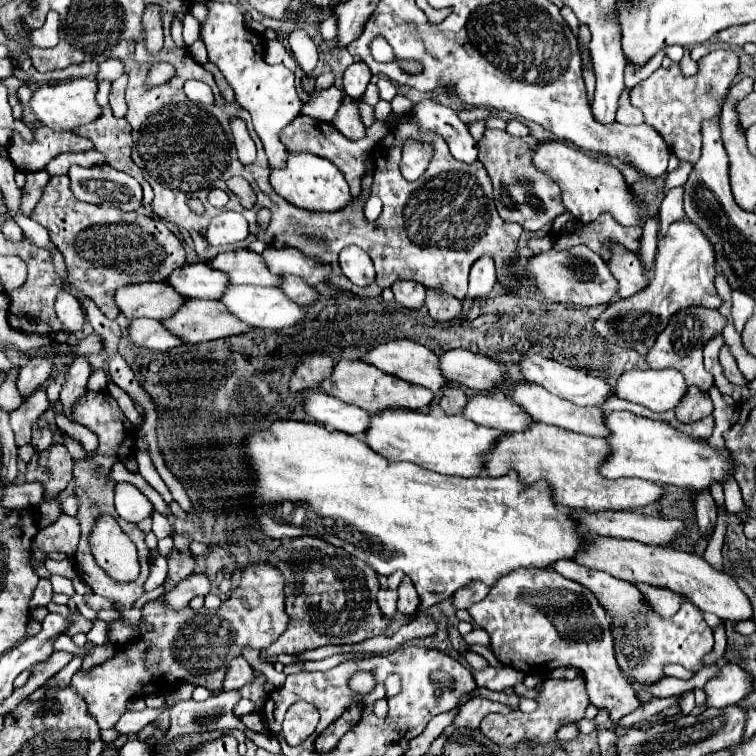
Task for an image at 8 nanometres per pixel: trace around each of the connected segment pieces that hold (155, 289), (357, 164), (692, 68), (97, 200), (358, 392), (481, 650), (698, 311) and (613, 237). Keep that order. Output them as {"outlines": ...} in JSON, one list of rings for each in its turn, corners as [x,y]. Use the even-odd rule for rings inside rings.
{"outlines":[[[[164,281],[126,285],[116,293],[116,305],[128,319],[170,317],[174,309],[180,307],[180,301],[186,301],[186,297],[180,297],[180,293]]],[[[296,117],[288,127],[284,127],[284,131],[280,133],[280,141],[284,143],[284,147],[292,153],[300,153],[300,151],[308,151],[308,153],[314,153],[318,157],[324,157],[328,161],[332,161],[344,175],[344,179],[348,181],[350,185],[350,193],[352,197],[358,197],[360,195],[360,179],[362,175],[366,173],[366,157],[368,153],[374,149],[374,145],[386,135],[388,132],[388,126],[385,122],[376,121],[372,127],[368,127],[366,131],[366,137],[358,139],[358,141],[350,141],[346,139],[344,135],[340,137],[340,133],[330,125],[330,123],[324,123],[324,121],[316,121],[316,119],[310,119],[310,117]]],[[[684,49],[684,57],[680,59],[678,67],[680,67],[680,71],[682,71],[684,77],[692,77],[692,75],[698,73],[698,63],[694,63],[694,61],[690,59],[690,51],[688,51],[688,49]]],[[[110,165],[80,167],[68,171],[74,197],[92,205],[108,205],[122,211],[136,211],[142,203],[142,187],[130,175],[112,169]]],[[[342,359],[334,371],[332,377],[326,379],[320,387],[320,391],[338,397],[340,401],[358,405],[362,409],[366,409],[368,413],[380,413],[384,409],[424,409],[432,403],[434,393],[430,389],[424,389],[420,385],[412,385],[408,381],[402,381],[398,377],[392,377],[380,369],[376,369],[374,365],[368,365],[364,361],[350,361],[350,359]]],[[[478,644],[477,645],[467,645],[467,647],[469,650],[482,655],[487,660],[490,666],[493,666],[498,669],[504,667],[504,665],[500,663],[498,659],[496,659],[496,656],[492,653],[492,651],[489,648],[478,645]]],[[[690,307],[680,313],[676,313],[668,327],[658,335],[652,351],[646,355],[646,361],[650,369],[668,369],[674,367],[684,373],[688,385],[696,385],[704,391],[708,391],[714,385],[714,377],[704,369],[702,363],[702,349],[710,337],[714,337],[718,331],[724,329],[724,317],[718,309],[704,309],[704,307]]],[[[604,213],[592,223],[576,221],[576,229],[570,233],[560,233],[554,237],[552,249],[572,249],[576,245],[586,245],[594,253],[598,253],[606,263],[610,259],[610,245],[618,243],[630,253],[638,255],[640,251],[640,233],[642,227],[624,227],[614,221],[612,215]]]]}

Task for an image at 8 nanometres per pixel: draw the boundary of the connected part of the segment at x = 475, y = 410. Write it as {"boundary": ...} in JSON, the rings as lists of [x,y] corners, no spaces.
{"boundary":[[[502,393],[476,395],[476,397],[468,399],[462,415],[476,421],[478,425],[496,427],[496,429],[502,429],[508,433],[524,431],[526,427],[530,427],[534,423],[534,419],[528,417],[528,413],[524,413],[524,409],[520,409],[520,405],[512,403]]]}

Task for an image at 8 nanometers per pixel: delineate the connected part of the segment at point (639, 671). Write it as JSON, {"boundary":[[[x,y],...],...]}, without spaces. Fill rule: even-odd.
{"boundary":[[[558,561],[554,567],[560,575],[580,581],[584,587],[588,587],[606,609],[608,617],[614,621],[612,637],[614,637],[614,649],[616,649],[616,661],[622,669],[622,673],[630,681],[638,683],[656,683],[660,677],[664,677],[662,669],[666,663],[680,663],[692,673],[698,673],[702,669],[702,659],[706,653],[714,649],[714,637],[712,627],[708,627],[702,619],[702,611],[696,609],[692,603],[682,603],[680,611],[672,619],[658,617],[650,605],[644,601],[642,593],[628,585],[628,581],[620,581],[608,573],[588,569],[576,561]]]}

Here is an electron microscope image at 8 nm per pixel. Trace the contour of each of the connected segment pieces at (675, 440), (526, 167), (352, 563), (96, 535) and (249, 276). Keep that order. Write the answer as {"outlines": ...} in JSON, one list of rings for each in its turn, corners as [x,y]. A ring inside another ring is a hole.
{"outlines":[[[[614,411],[606,417],[610,435],[606,437],[612,455],[602,465],[602,475],[606,479],[636,477],[654,481],[658,485],[676,485],[694,491],[708,491],[712,483],[724,485],[728,477],[734,475],[732,453],[724,449],[714,449],[704,439],[694,439],[666,421],[652,421],[638,417],[630,411]]],[[[486,129],[478,141],[478,161],[488,171],[494,185],[494,201],[500,217],[506,223],[518,223],[526,231],[540,231],[552,223],[566,209],[560,203],[560,187],[550,181],[550,177],[538,171],[532,163],[532,153],[536,151],[536,139],[532,135],[512,137],[506,131]]],[[[298,537],[282,541],[282,545],[270,553],[270,561],[286,577],[284,591],[290,625],[262,651],[264,657],[298,655],[324,645],[352,645],[388,631],[390,621],[384,619],[376,603],[380,589],[378,575],[364,561],[344,553],[344,549],[336,549],[318,537]],[[342,611],[344,619],[338,619]]],[[[102,515],[94,525],[90,535],[90,545],[100,567],[116,581],[132,581],[138,577],[140,564],[136,555],[136,545],[126,537],[114,517]],[[98,551],[108,553],[108,561],[98,557]]],[[[246,249],[220,253],[216,259],[208,261],[208,265],[228,273],[230,283],[262,285],[262,287],[278,287],[282,283],[282,277],[270,273],[270,269],[264,265],[262,255],[256,255]]]]}

